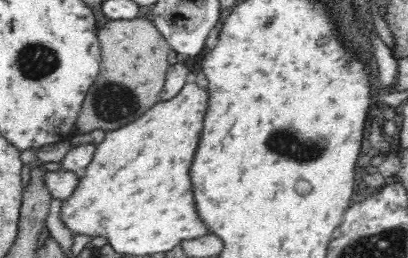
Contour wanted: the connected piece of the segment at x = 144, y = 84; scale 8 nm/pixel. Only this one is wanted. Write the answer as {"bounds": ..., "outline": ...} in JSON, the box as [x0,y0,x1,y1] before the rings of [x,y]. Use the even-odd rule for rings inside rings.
{"bounds":[73,17,172,135],"outline":[[[144,17],[131,20],[106,20],[96,30],[102,47],[100,75],[86,91],[84,103],[73,123],[73,133],[86,135],[92,131],[116,131],[136,121],[152,105],[156,105],[166,81],[168,55],[172,49],[160,31]]]}

